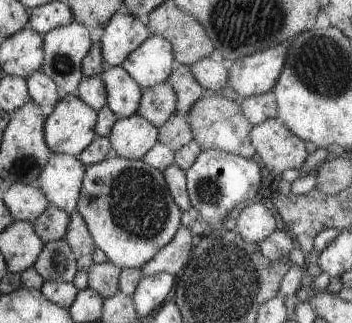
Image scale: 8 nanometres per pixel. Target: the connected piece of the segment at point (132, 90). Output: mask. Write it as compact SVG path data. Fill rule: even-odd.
M121 65L105 67L101 78L106 88L106 105L118 118L124 119L138 112L142 88Z

